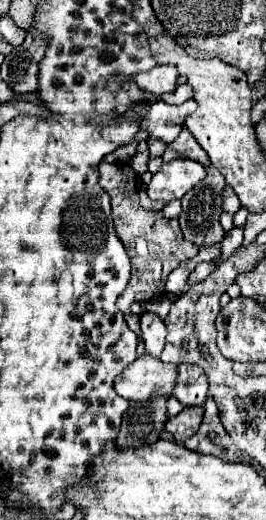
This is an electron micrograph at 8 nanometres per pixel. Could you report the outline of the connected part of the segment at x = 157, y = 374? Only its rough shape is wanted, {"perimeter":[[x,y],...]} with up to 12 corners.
{"perimeter":[[143,355],[115,379],[131,401],[171,395],[175,365]]}

